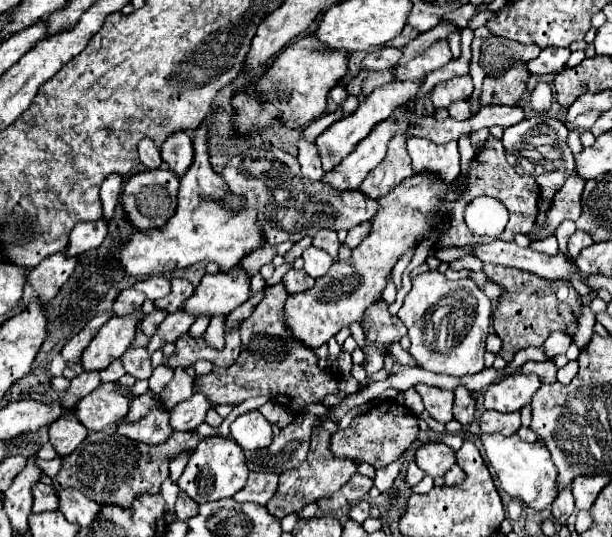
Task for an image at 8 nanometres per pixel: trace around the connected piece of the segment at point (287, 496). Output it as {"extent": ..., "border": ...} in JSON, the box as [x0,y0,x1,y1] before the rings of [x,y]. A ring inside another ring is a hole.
{"extent":[267,421,357,519],"border":[[[317,421],[315,427],[313,427],[311,447],[309,447],[307,459],[299,467],[289,469],[289,471],[279,475],[277,493],[267,503],[267,509],[269,509],[269,513],[273,517],[283,519],[289,513],[297,513],[299,509],[303,509],[309,503],[315,503],[323,495],[337,492],[337,489],[341,489],[341,485],[345,485],[345,481],[349,481],[355,475],[355,471],[357,471],[355,461],[351,461],[347,457],[333,457],[333,453],[329,449],[329,439],[331,439],[331,433],[327,429],[323,429],[321,421]],[[314,451],[325,451],[325,453],[323,453],[323,456],[320,456]]]}

